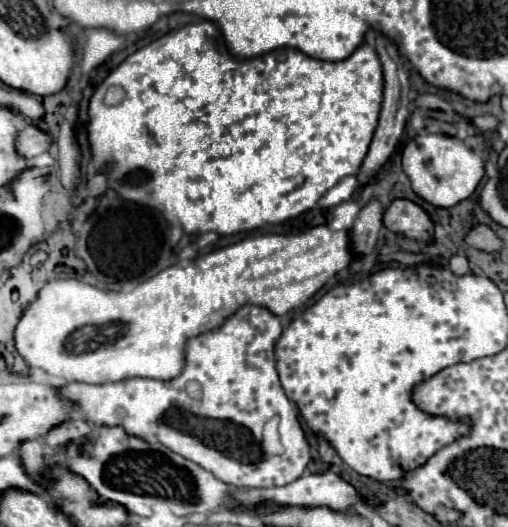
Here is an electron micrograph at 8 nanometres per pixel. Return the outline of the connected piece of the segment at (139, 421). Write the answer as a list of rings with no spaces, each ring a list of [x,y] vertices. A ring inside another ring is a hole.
[[[245,304],[219,328],[187,340],[183,372],[173,380],[129,378],[95,386],[69,382],[57,386],[57,390],[63,398],[73,402],[95,428],[121,426],[129,436],[149,444],[161,442],[229,486],[285,486],[305,472],[311,460],[311,446],[299,422],[297,408],[285,396],[279,382],[275,344],[281,334],[281,316],[263,306]],[[117,408],[125,408],[129,416],[119,420]],[[275,414],[281,416],[279,438],[285,454],[265,460],[261,454],[261,430]]]

